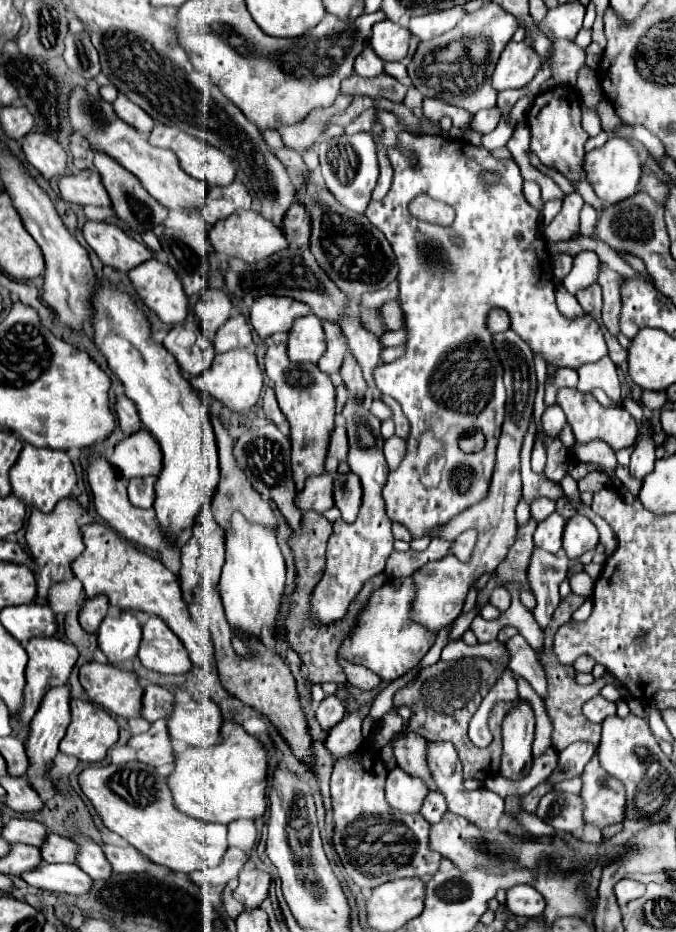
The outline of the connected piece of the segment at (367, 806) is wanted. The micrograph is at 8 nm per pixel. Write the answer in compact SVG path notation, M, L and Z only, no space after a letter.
M365 752L361 754L365 758L363 762L351 762L351 756L337 760L331 776L331 798L333 798L333 820L335 820L333 846L343 862L343 868L351 876L353 884L357 884L361 890L371 890L395 878L409 878L409 876L427 878L435 874L441 856L429 846L431 824L421 814L403 814L399 810L393 810L385 800L385 766L381 758L377 754L365 754Z

